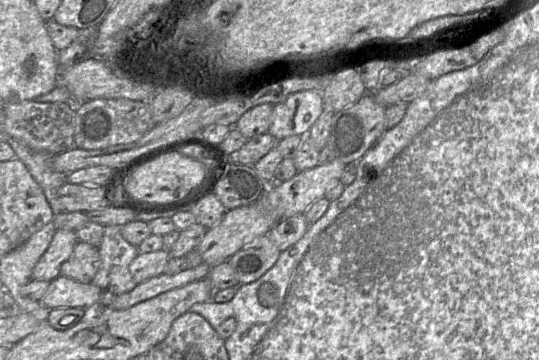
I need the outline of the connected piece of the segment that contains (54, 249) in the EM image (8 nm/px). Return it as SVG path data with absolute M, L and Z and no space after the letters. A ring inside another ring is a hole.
M57 229L53 238L32 270L35 280L51 281L60 275L60 268L73 252L78 242L74 230Z

